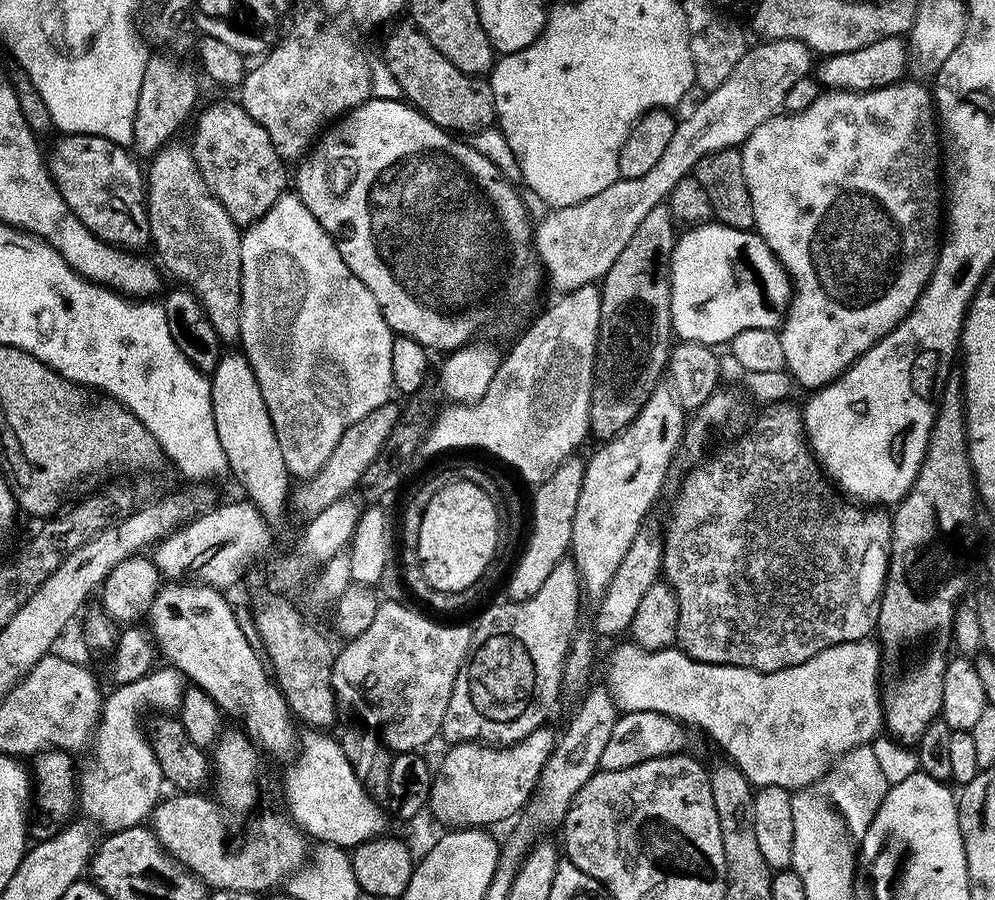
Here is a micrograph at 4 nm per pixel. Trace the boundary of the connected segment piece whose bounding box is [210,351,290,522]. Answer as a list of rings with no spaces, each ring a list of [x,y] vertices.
[[[239,351],[221,355],[217,366],[210,373],[212,382],[212,413],[218,430],[218,442],[226,450],[228,472],[236,475],[247,497],[264,519],[275,522],[290,504],[290,473],[282,458],[278,438],[272,429],[266,402],[262,402],[262,390],[250,362]]]

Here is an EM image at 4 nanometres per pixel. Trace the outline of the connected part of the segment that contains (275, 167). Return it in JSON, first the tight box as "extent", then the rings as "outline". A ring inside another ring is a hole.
{"extent":[190,99,290,226],"outline":[[[235,99],[216,100],[208,104],[200,112],[196,120],[196,129],[192,132],[193,140],[190,141],[192,157],[214,198],[222,202],[226,214],[237,226],[250,226],[254,221],[261,220],[270,210],[280,196],[285,195],[290,184],[290,172],[287,172],[286,161],[280,157],[278,150],[274,150],[274,142],[270,142],[270,134],[246,114],[244,107]]]}

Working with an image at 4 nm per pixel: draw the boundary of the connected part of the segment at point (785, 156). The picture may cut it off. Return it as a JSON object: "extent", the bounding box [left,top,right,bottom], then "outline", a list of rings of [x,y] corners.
{"extent":[742,82,942,390],"outline":[[[897,82],[885,88],[869,92],[821,91],[816,101],[801,112],[777,114],[762,122],[745,140],[742,154],[742,174],[750,190],[750,202],[754,206],[754,228],[770,246],[776,260],[788,273],[792,281],[792,298],[779,329],[782,351],[786,354],[785,369],[793,381],[807,390],[815,390],[831,384],[856,359],[890,330],[918,302],[922,290],[927,286],[938,255],[938,233],[942,228],[942,140],[938,135],[938,117],[934,107],[934,96],[920,84]]]}

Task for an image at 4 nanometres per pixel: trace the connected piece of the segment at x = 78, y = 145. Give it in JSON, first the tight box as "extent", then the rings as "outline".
{"extent":[46,132,152,250],"outline":[[[81,132],[59,138],[52,153],[49,151],[46,156],[48,173],[78,222],[107,244],[129,250],[147,249],[152,235],[141,161],[125,145],[116,144],[110,138]]]}

